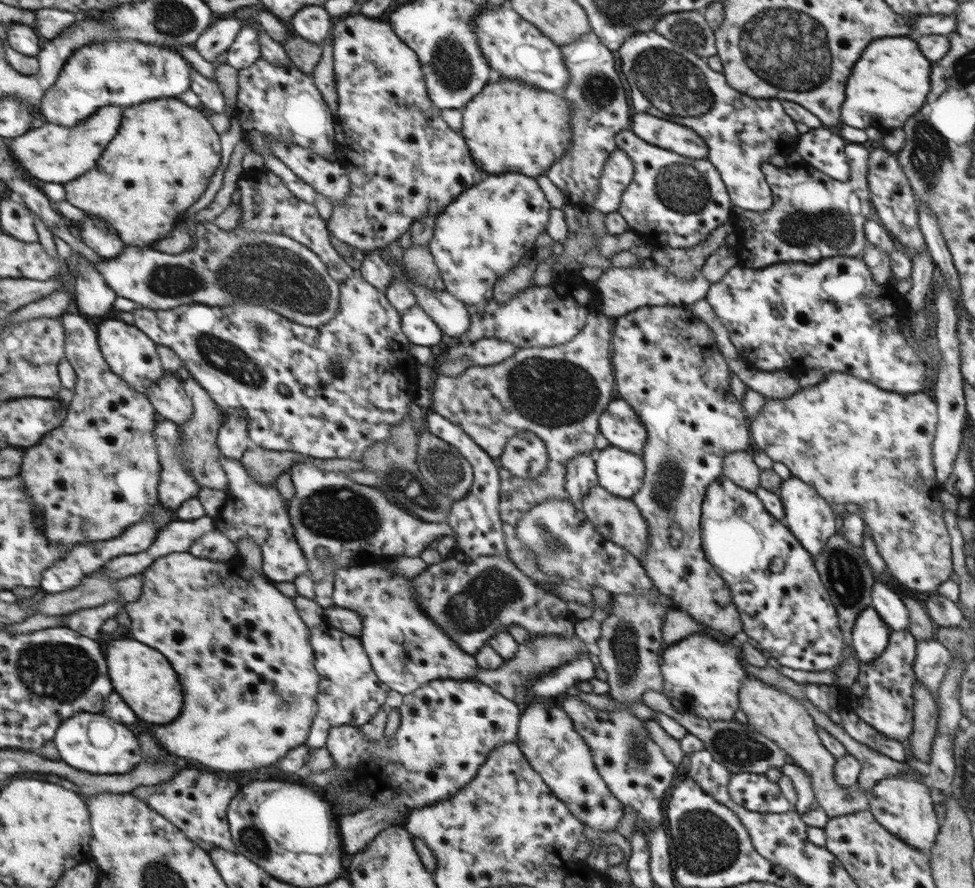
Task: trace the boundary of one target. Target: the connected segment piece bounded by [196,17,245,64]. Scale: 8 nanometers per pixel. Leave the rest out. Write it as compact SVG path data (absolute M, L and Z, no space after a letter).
M236 17L218 18L216 23L206 31L197 43L197 50L208 60L215 64L222 54L227 54L236 43L244 23Z

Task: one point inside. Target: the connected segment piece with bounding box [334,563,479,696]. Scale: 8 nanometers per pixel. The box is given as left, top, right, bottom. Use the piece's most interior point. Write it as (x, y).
(408, 649)

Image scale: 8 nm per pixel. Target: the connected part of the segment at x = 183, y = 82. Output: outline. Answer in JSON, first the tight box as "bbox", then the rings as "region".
{"bbox":[40,41,196,128],"region":[[[108,41],[98,42],[80,48],[65,64],[58,83],[45,95],[40,106],[40,112],[49,122],[76,128],[97,114],[102,107],[134,106],[144,104],[156,98],[181,98],[193,89],[193,72],[196,70],[176,49],[147,44],[146,42]]]}

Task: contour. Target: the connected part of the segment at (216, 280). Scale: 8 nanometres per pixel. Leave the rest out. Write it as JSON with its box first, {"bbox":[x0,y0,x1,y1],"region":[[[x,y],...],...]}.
{"bbox":[92,221,342,328],"region":[[[210,221],[198,222],[196,234],[198,236],[196,248],[187,250],[179,255],[162,252],[158,249],[154,249],[152,246],[140,248],[132,245],[131,247],[127,247],[118,258],[105,258],[102,262],[92,263],[98,267],[98,270],[102,272],[102,275],[106,277],[106,280],[115,288],[116,293],[120,297],[130,299],[131,301],[136,302],[140,307],[149,309],[170,310],[194,303],[207,304],[213,307],[218,305],[226,307],[226,305],[234,305],[234,303],[252,303],[255,305],[267,306],[300,324],[305,324],[306,326],[314,328],[326,326],[326,323],[330,323],[332,319],[338,318],[338,311],[342,311],[341,283],[335,279],[329,270],[329,265],[322,260],[322,257],[318,253],[314,252],[309,245],[302,244],[299,240],[294,240],[294,237],[276,232],[250,232],[248,228],[242,228],[242,226],[230,232],[226,232],[226,230],[222,230],[216,222]]]}

